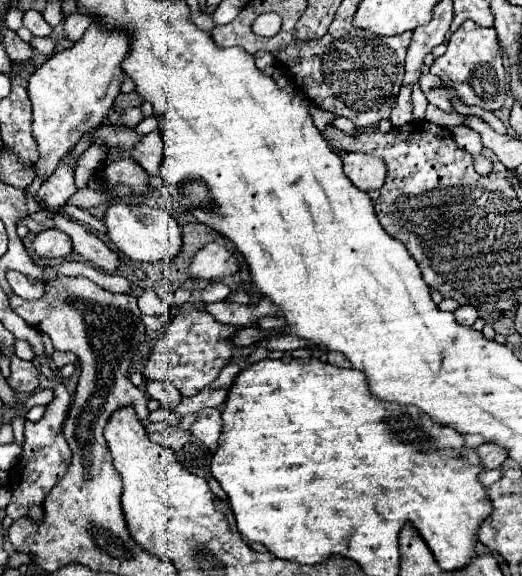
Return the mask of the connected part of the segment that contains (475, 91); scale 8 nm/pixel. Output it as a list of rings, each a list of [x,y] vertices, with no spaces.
[[[464,20],[462,26],[450,36],[444,56],[434,58],[430,72],[440,76],[442,82],[454,86],[464,104],[476,104],[486,110],[498,110],[506,98],[506,70],[502,66],[502,52],[494,28],[482,28],[472,20]]]

